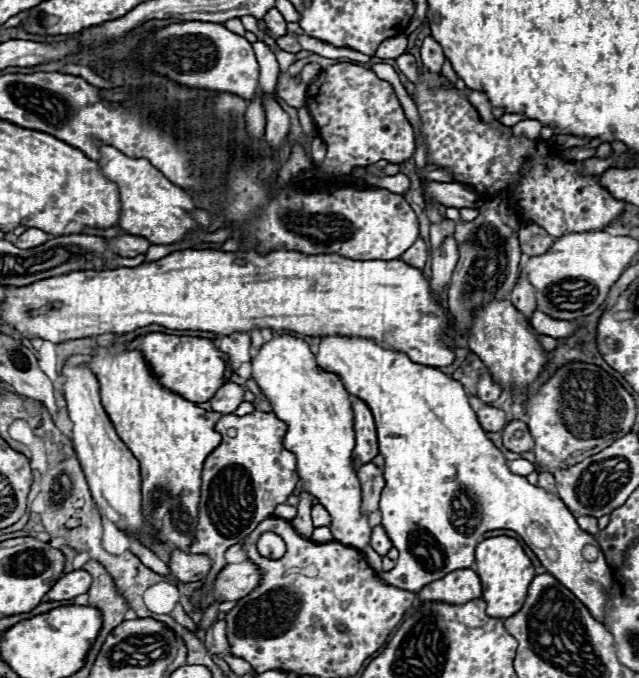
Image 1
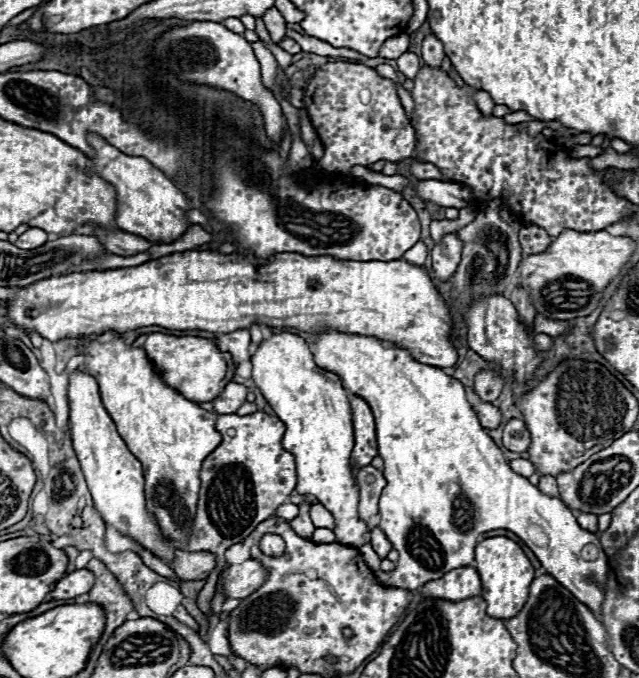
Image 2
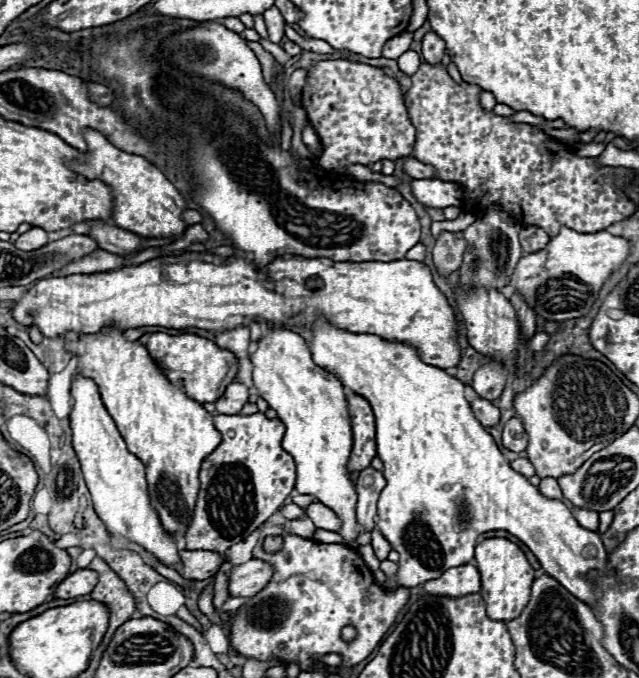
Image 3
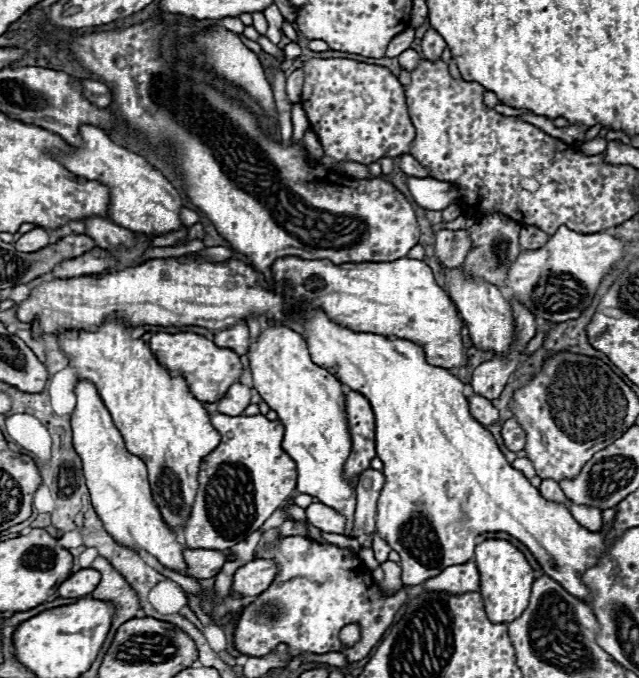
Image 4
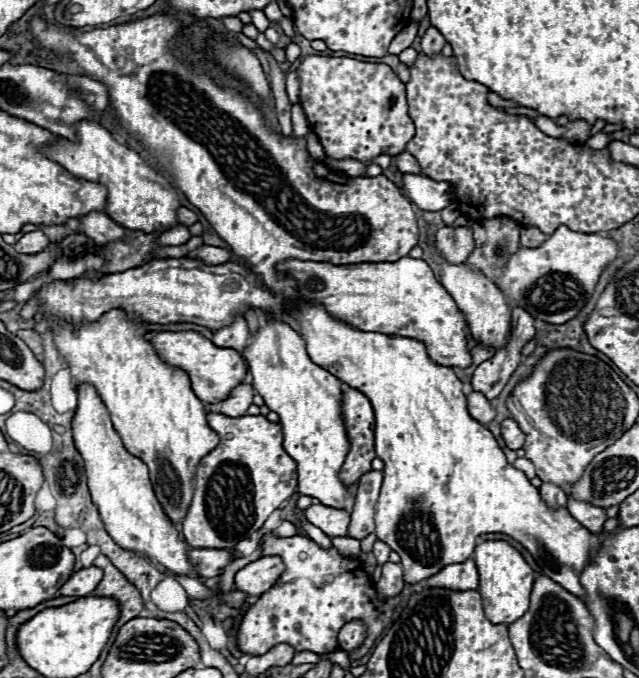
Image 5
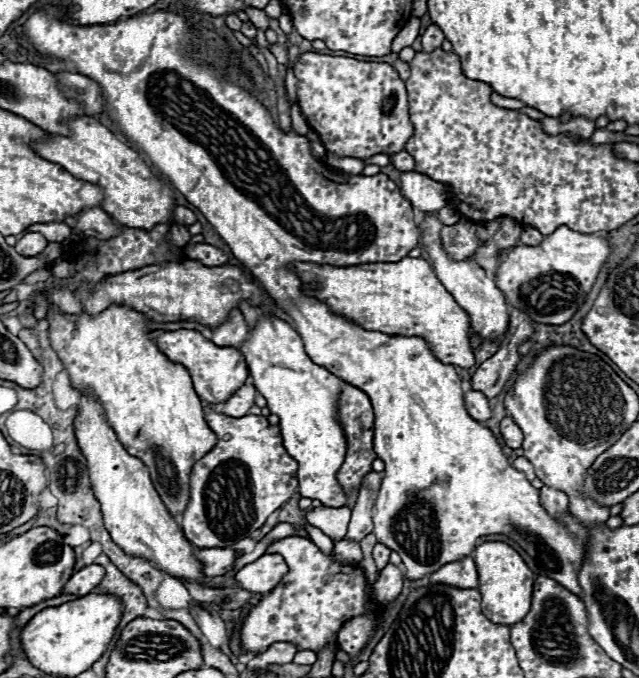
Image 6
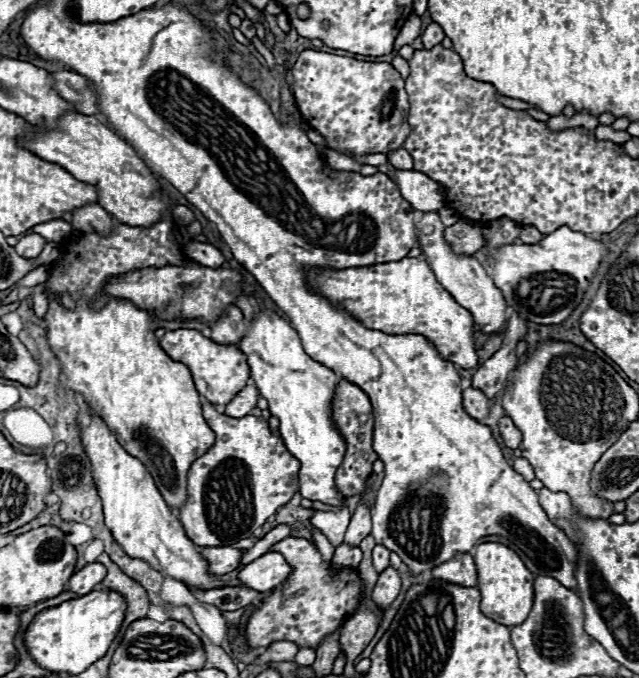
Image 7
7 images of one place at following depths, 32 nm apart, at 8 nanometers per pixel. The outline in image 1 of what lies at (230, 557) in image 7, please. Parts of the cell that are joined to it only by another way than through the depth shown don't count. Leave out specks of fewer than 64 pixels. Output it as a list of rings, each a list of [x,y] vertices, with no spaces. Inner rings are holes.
[[[174,550],[168,566],[176,582],[196,582],[206,578],[212,568],[212,560],[206,554],[188,554],[182,550]]]

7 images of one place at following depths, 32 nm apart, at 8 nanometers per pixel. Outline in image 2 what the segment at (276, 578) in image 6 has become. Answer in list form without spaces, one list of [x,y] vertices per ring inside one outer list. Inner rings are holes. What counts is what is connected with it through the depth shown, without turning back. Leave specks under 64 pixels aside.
[[[246,560],[242,564],[232,564],[224,572],[224,594],[226,598],[246,598],[254,594],[268,578],[268,568],[262,562]]]

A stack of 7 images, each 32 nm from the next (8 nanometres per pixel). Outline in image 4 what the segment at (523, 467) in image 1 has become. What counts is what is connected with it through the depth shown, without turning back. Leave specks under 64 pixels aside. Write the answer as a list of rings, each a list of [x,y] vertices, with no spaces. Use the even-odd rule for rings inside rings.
[[[518,458],[518,460],[514,460],[512,462],[512,466],[516,468],[516,470],[520,470],[526,478],[532,478],[532,476],[536,476],[536,472],[534,472],[534,466],[532,466],[532,462],[528,460],[528,458]]]

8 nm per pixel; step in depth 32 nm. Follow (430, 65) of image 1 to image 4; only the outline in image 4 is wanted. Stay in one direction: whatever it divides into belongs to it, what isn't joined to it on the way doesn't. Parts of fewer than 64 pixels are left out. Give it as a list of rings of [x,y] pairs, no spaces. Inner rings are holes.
[[[430,28],[430,30],[424,34],[424,38],[422,38],[422,54],[424,54],[428,60],[436,60],[436,58],[442,54],[444,48],[446,48],[444,38],[442,38],[436,30]]]

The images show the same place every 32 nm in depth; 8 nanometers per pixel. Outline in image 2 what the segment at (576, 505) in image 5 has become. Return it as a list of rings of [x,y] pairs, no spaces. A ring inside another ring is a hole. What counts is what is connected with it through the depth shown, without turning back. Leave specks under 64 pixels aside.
[[[574,510],[578,524],[588,530],[588,532],[596,532],[598,530],[598,516],[596,514],[580,514],[580,510]]]

